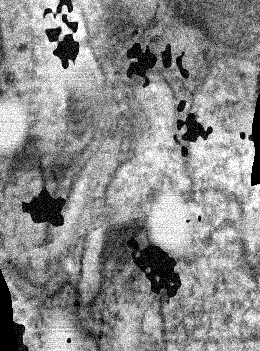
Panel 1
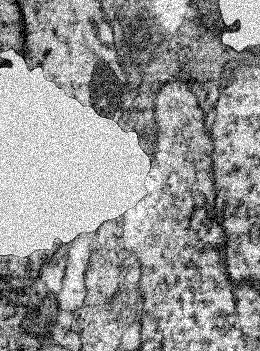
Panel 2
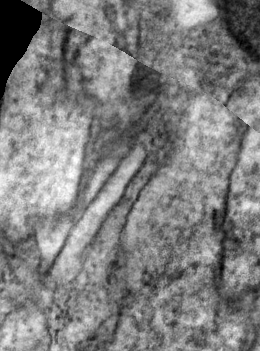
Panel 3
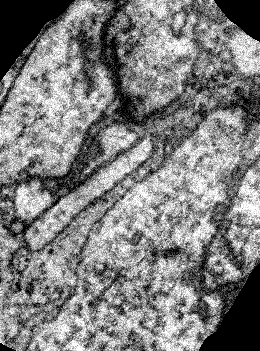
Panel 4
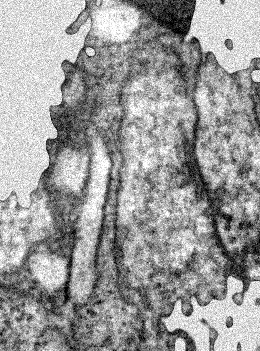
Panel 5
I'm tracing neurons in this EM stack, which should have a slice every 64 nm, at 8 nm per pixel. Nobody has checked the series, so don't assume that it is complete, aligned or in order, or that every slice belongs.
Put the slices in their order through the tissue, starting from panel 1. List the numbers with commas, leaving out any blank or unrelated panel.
1, 2, 3, 4, 5

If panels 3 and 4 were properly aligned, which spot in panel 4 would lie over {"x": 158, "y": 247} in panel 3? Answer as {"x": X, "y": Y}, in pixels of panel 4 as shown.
{"x": 126, "y": 250}

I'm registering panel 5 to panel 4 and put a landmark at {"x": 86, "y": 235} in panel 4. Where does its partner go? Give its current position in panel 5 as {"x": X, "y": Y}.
{"x": 115, "y": 266}

